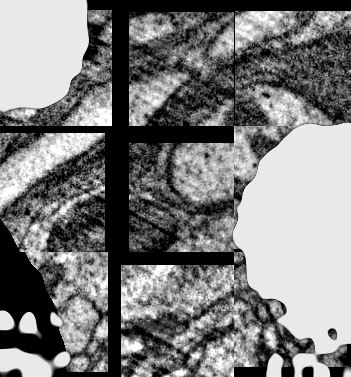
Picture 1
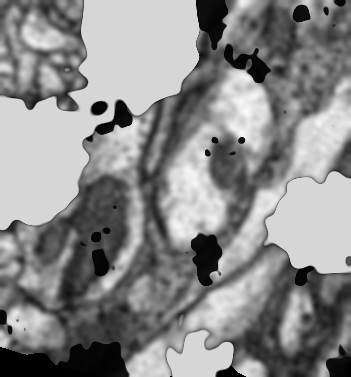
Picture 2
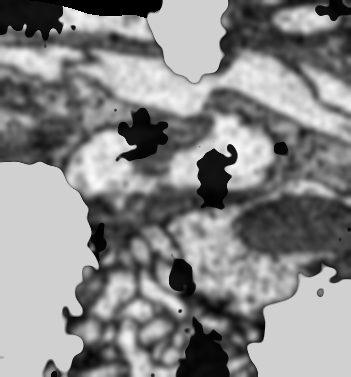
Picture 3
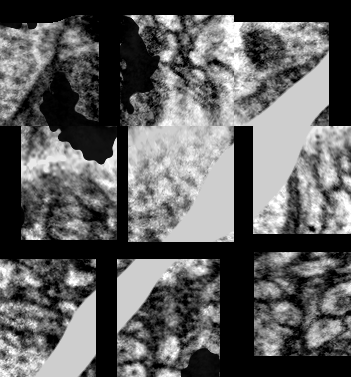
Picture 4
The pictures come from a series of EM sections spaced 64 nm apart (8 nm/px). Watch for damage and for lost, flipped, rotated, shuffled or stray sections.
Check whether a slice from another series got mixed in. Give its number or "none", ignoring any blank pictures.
4

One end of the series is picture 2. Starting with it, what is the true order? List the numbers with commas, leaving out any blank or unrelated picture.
2, 3, 1

